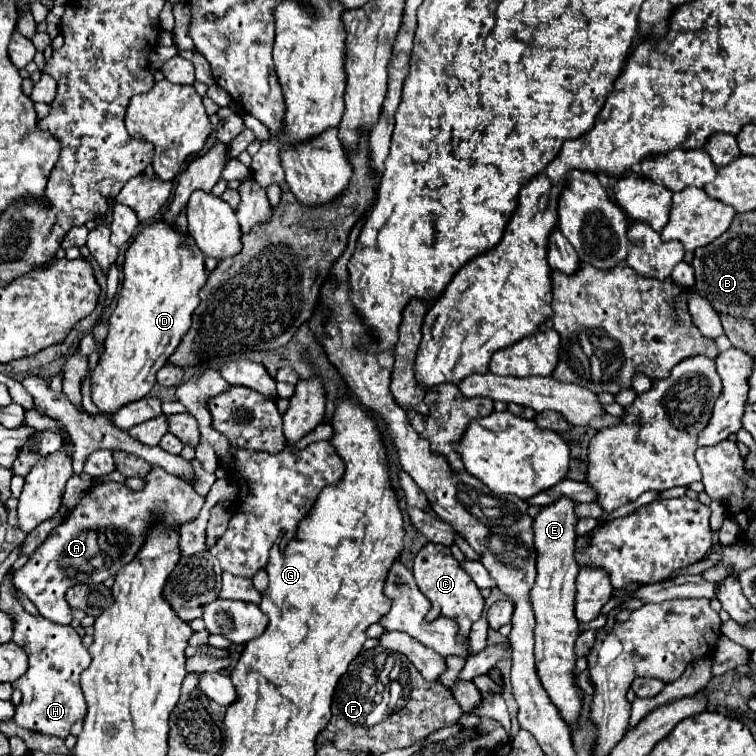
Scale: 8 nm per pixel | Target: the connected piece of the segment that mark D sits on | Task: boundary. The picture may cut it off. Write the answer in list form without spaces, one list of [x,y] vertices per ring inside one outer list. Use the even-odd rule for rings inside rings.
[[[163,222],[145,226],[129,246],[123,262],[123,280],[117,294],[117,304],[107,320],[109,332],[105,348],[91,372],[91,400],[101,414],[111,416],[121,406],[145,398],[157,384],[157,370],[167,364],[167,358],[175,352],[175,348],[187,334],[191,326],[191,314],[199,306],[199,290],[207,282],[203,258],[205,256],[199,252],[199,248],[189,244],[187,236],[181,236],[173,226],[167,226]]]

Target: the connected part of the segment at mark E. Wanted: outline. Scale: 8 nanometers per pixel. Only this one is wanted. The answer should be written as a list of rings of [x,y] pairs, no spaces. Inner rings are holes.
[[[561,496],[557,502],[547,504],[541,508],[541,512],[533,518],[533,544],[537,550],[537,578],[535,586],[531,588],[531,604],[535,610],[535,666],[537,666],[537,676],[549,694],[549,698],[555,702],[559,708],[561,716],[573,724],[579,718],[581,710],[581,690],[573,684],[573,666],[575,666],[575,638],[579,636],[579,622],[575,618],[575,578],[579,574],[579,564],[575,560],[575,526],[577,526],[577,514],[575,514],[575,502],[567,496]]]

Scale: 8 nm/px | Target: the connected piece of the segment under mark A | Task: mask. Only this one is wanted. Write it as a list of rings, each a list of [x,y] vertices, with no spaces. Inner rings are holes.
[[[159,468],[147,474],[147,484],[139,492],[133,492],[121,482],[101,480],[91,486],[71,516],[29,556],[27,564],[15,572],[15,586],[35,604],[39,614],[57,624],[71,624],[71,606],[65,602],[67,588],[103,582],[115,576],[137,556],[155,524],[183,526],[199,516],[203,502],[205,498],[191,484],[167,476]]]

